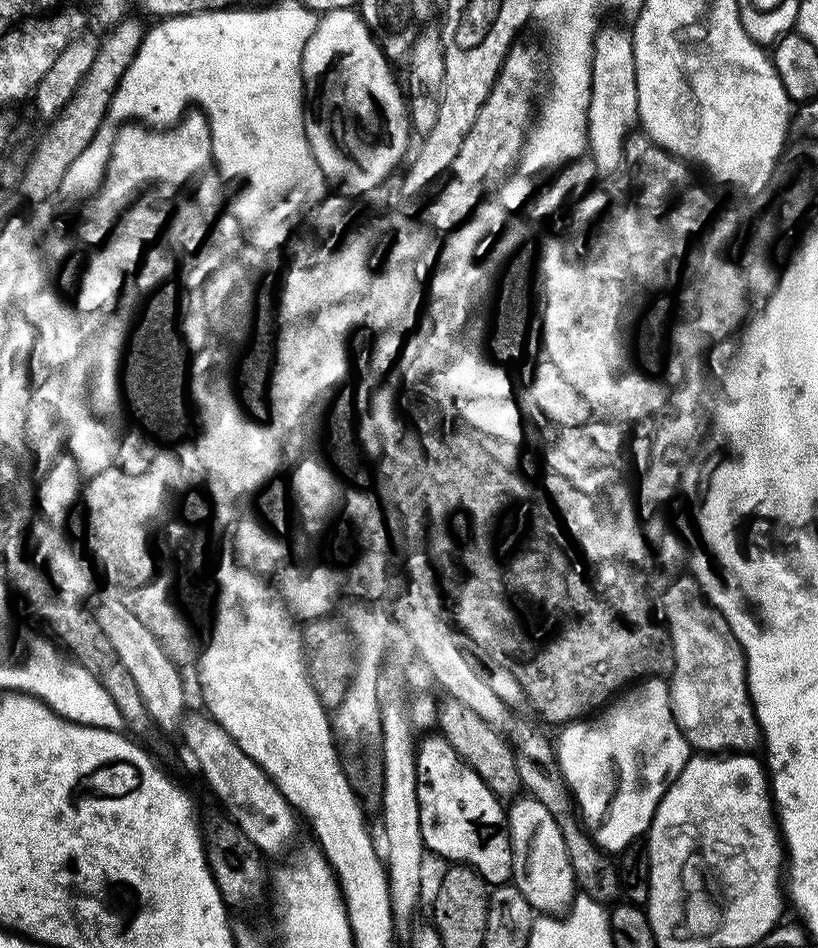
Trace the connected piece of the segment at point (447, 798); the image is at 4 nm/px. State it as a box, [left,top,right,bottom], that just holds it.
[416,734,512,886]

